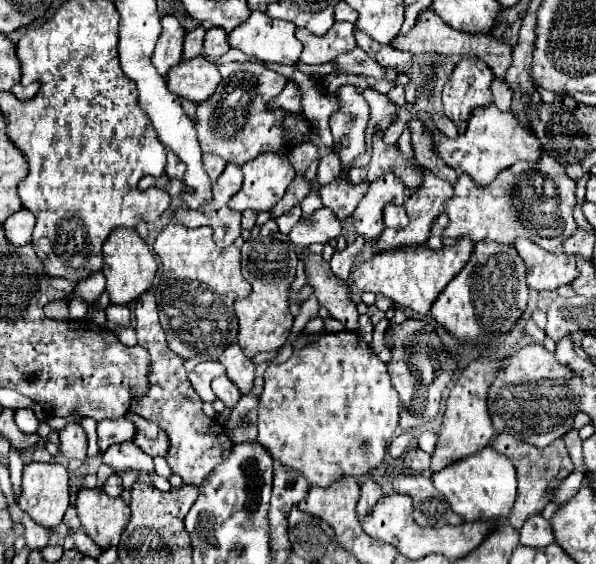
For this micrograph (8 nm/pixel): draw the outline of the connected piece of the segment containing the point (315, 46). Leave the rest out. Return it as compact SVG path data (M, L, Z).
M336 21L332 29L316 37L308 33L308 29L296 29L296 39L304 45L300 61L308 65L322 65L332 59L336 59L342 53L348 53L356 47L354 41L354 25L352 23L340 23Z

